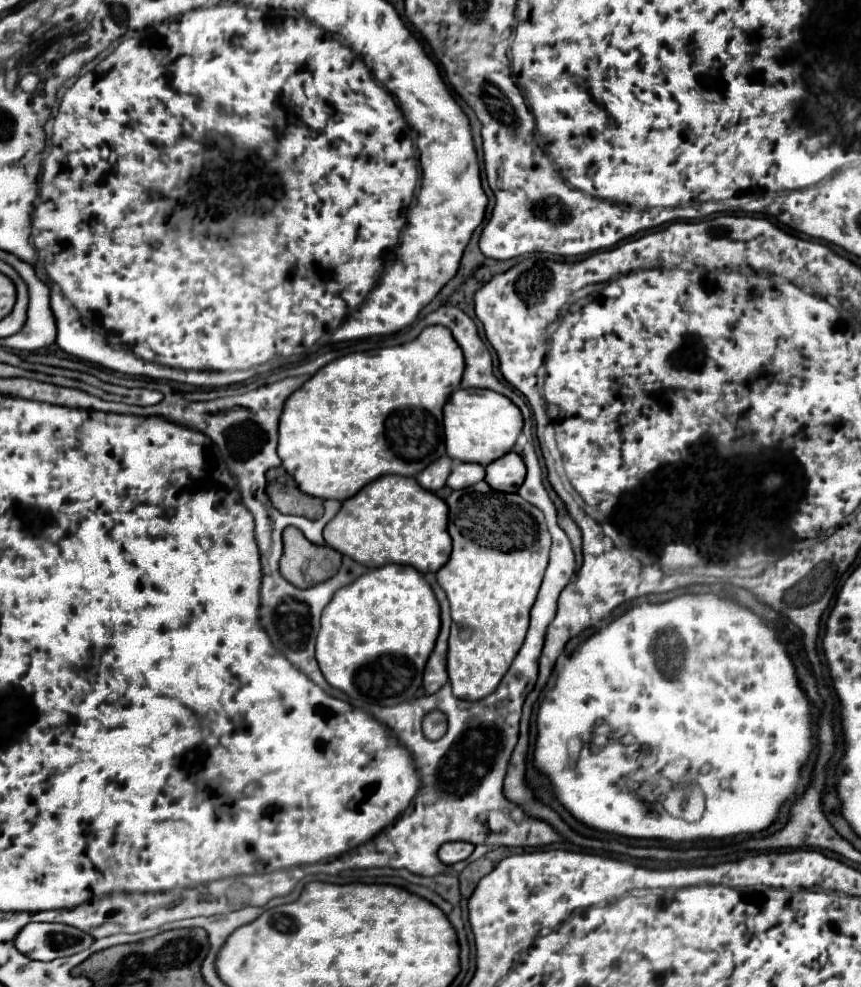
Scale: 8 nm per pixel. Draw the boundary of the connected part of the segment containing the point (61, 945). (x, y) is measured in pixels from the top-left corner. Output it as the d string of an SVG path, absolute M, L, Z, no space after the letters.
M29 923L17 935L15 945L31 959L53 961L85 951L93 941L89 933L63 923Z

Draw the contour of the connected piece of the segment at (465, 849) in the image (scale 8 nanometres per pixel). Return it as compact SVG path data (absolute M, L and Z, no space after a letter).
M449 841L449 843L443 843L441 845L439 859L445 865L453 865L453 863L465 861L473 853L473 849L475 849L475 845L473 843L467 843L467 841Z

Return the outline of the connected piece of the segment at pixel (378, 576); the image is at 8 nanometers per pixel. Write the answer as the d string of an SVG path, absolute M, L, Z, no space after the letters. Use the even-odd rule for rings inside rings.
M383 565L367 571L353 583L341 587L321 615L321 631L317 635L315 655L321 673L327 683L335 689L345 691L349 697L379 703L397 705L403 701L413 701L419 687L425 663L435 647L439 635L439 603L427 583L427 579L413 567L407 565Z

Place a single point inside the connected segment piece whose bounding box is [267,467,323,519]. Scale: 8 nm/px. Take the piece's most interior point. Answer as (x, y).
(281, 489)

